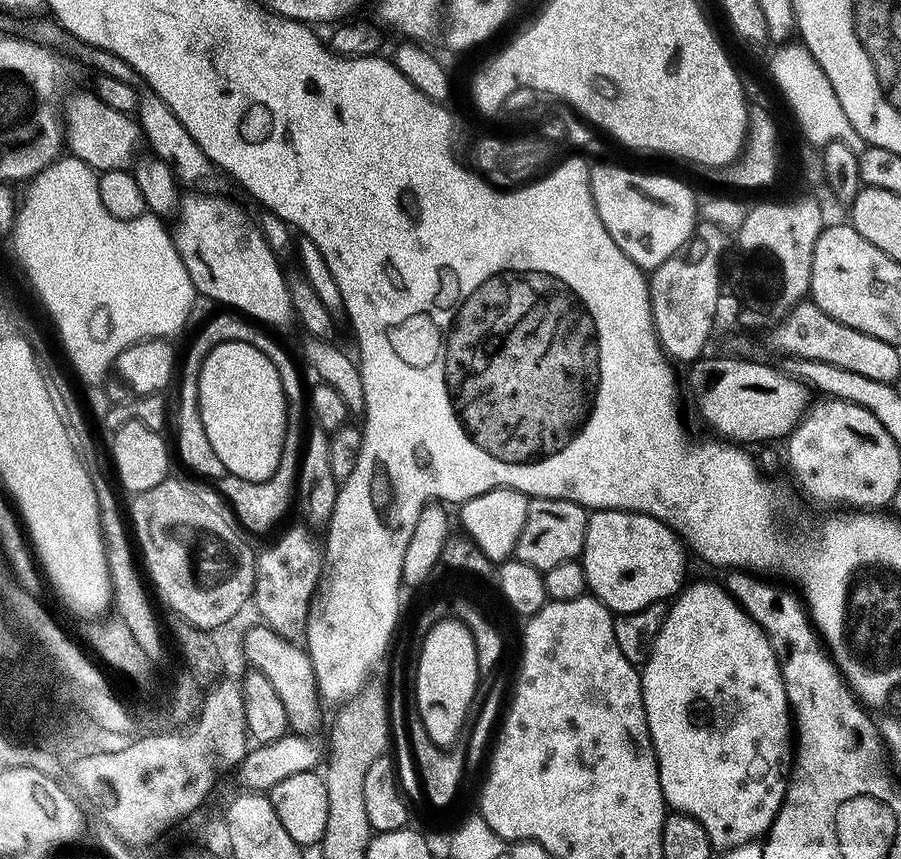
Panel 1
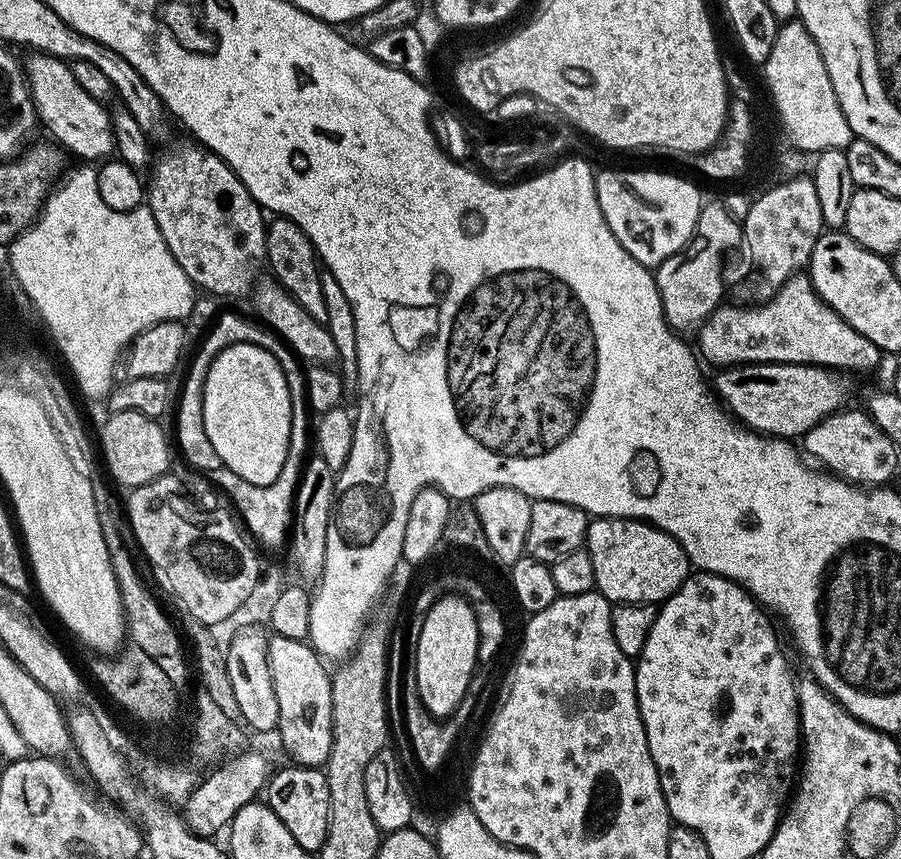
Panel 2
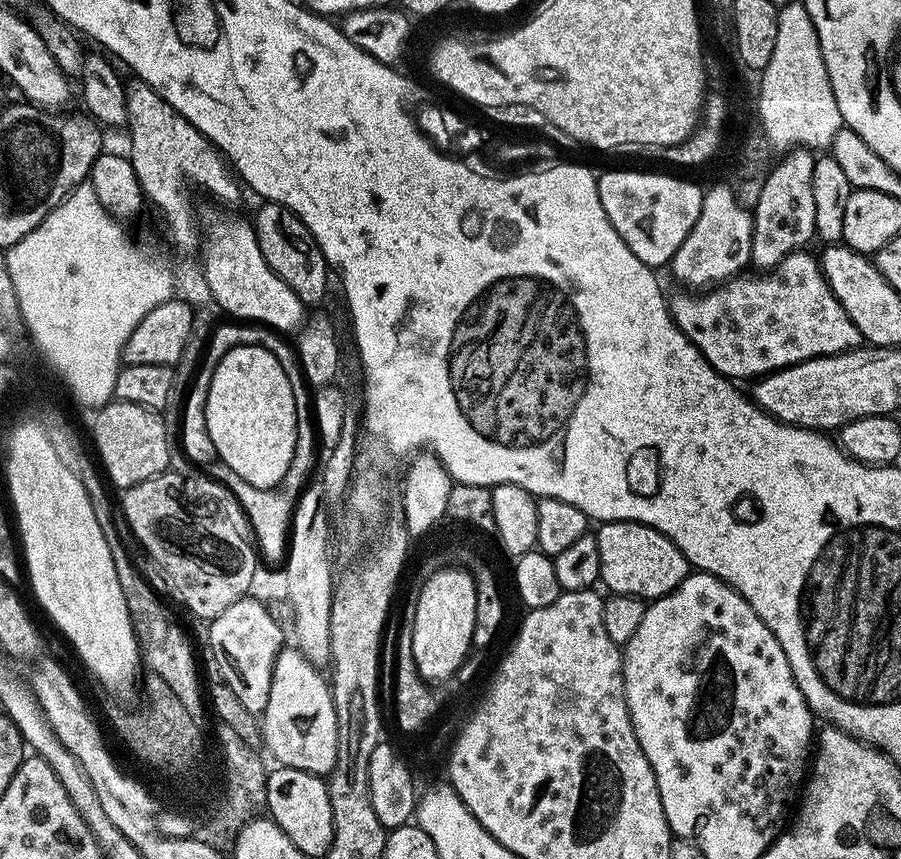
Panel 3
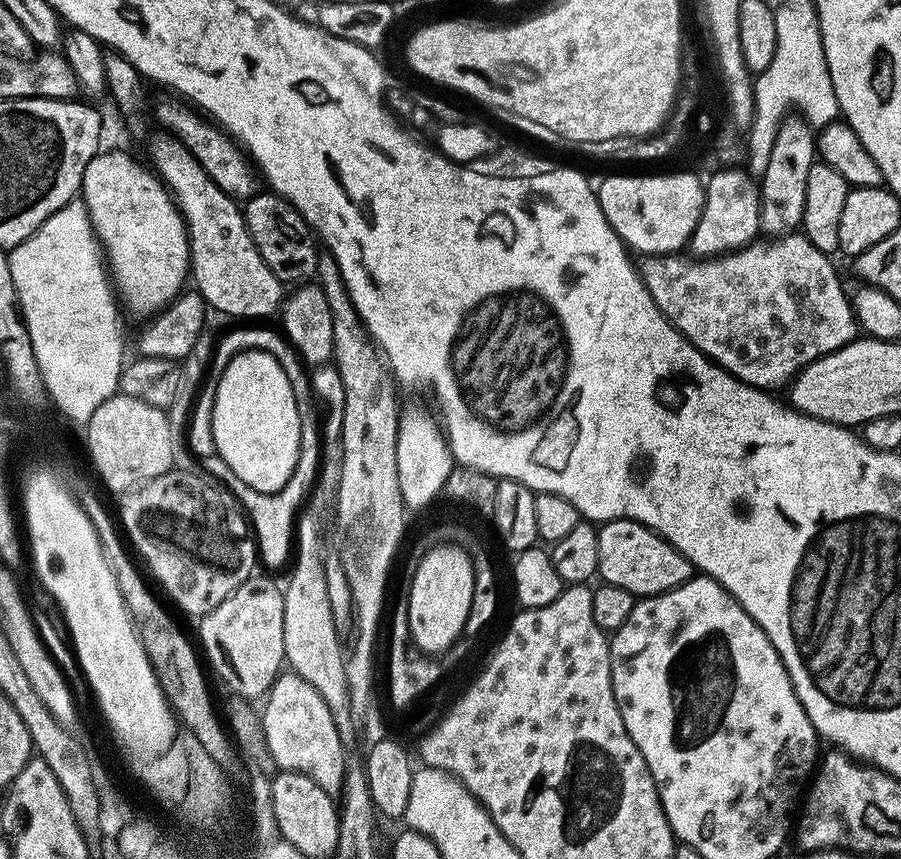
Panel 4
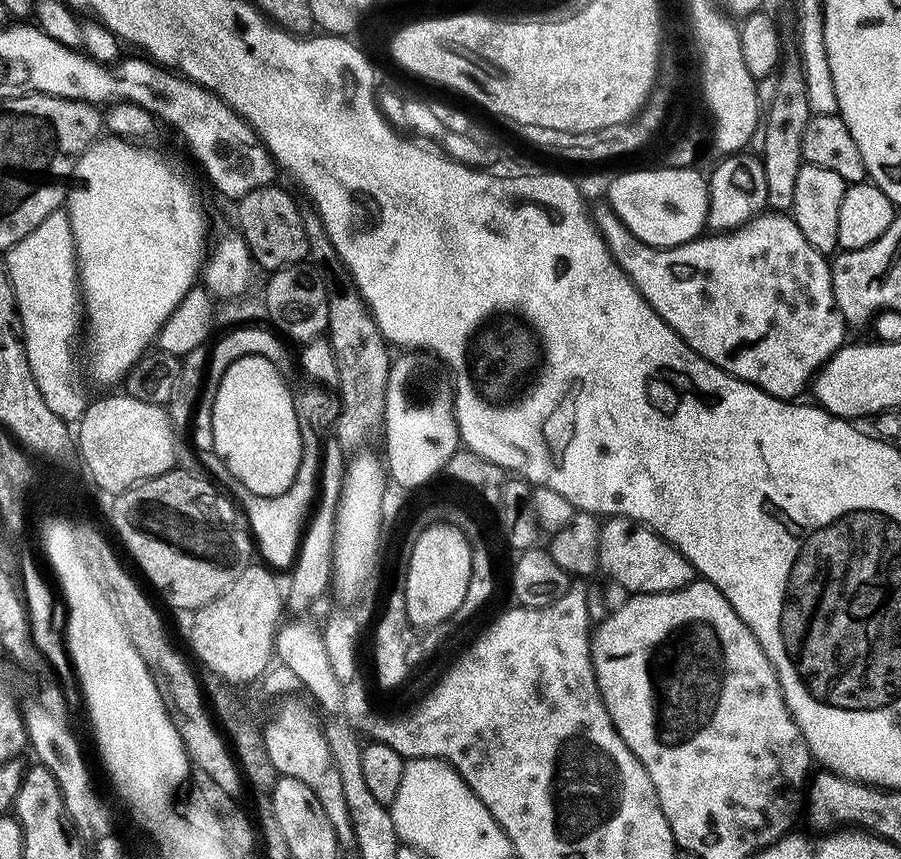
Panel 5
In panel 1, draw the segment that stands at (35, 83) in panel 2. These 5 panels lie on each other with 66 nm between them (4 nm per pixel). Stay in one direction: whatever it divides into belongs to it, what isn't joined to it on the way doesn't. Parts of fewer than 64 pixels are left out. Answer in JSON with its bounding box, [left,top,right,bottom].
[62,91,142,173]

